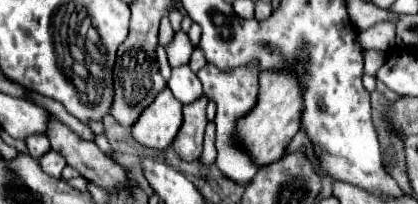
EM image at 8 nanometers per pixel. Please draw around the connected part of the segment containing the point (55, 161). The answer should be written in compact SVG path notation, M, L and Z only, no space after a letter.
M48 151L46 155L42 155L42 157L38 159L38 163L42 165L42 171L44 171L44 173L50 173L50 177L60 177L62 169L66 167L64 157L58 155L58 153L54 153L54 151Z

